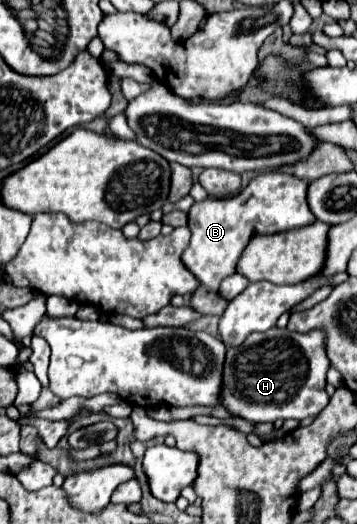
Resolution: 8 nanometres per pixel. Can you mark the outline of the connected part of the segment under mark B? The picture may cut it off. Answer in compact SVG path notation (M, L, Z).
M263 172L249 182L249 186L231 200L203 200L189 210L191 244L181 260L187 270L207 290L217 290L221 280L235 272L237 260L255 234L277 234L293 228L303 228L315 222L307 206L307 180L299 180L281 172Z

